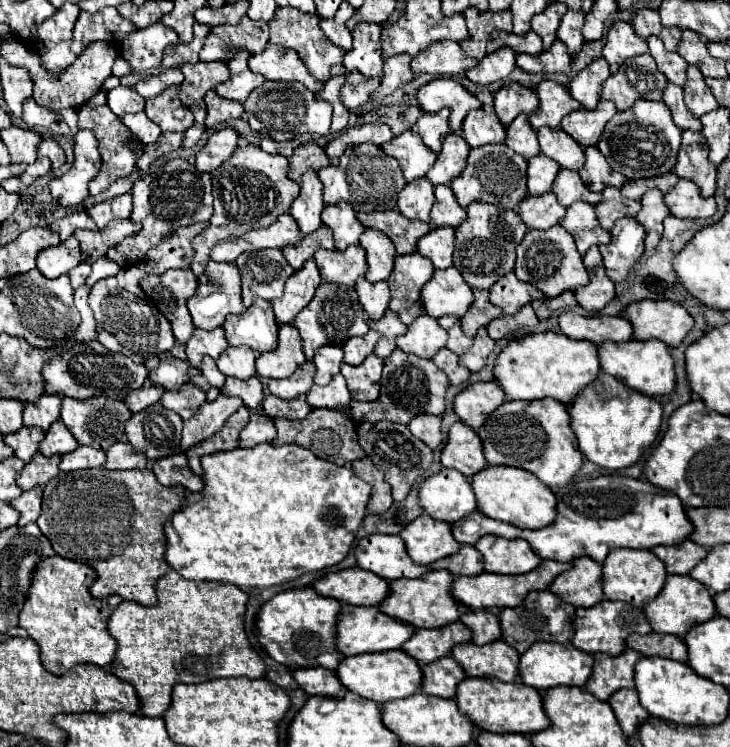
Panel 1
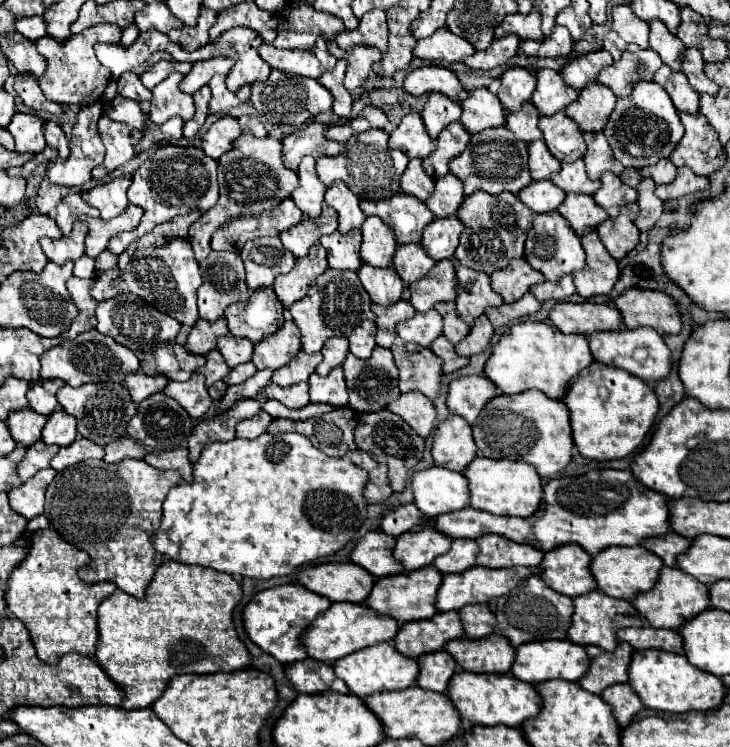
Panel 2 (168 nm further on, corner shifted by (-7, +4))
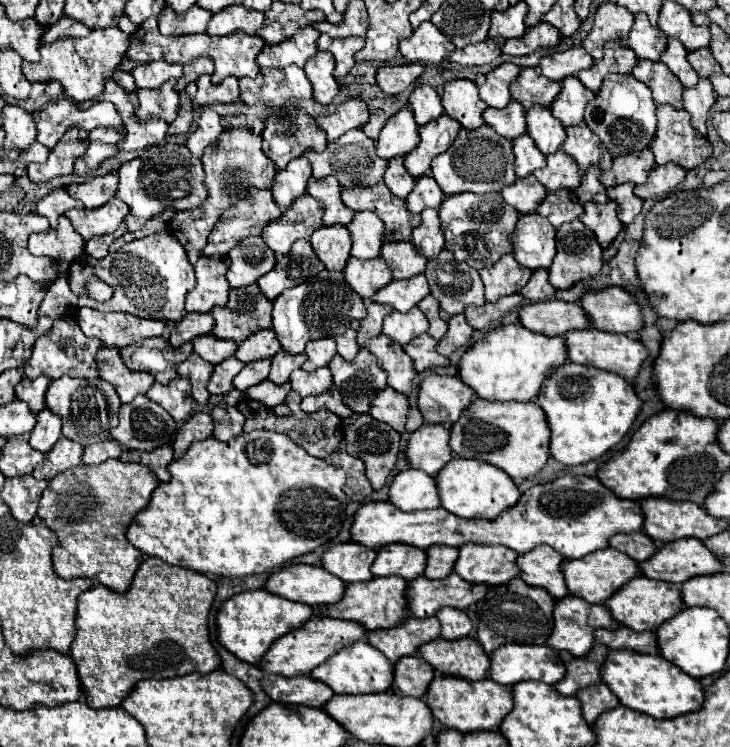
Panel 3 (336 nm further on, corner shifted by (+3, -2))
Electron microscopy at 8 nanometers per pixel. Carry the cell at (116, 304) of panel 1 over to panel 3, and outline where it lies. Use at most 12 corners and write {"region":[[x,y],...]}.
{"region":[[78,309],[88,337],[124,349],[162,337],[164,321]]}

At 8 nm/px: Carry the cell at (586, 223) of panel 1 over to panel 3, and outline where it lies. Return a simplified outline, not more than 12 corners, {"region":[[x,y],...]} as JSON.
{"region":[[572,191],[548,193],[538,207],[558,229],[584,213]]}

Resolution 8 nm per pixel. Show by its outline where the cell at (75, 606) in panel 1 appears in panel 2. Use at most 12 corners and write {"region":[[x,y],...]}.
{"region":[[30,535],[4,589],[38,659],[96,651],[96,609],[82,549]]}

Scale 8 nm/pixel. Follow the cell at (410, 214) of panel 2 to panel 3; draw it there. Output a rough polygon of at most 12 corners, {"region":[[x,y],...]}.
{"region":[[380,183],[342,191],[352,211],[374,211],[386,241],[410,241],[420,215]]}

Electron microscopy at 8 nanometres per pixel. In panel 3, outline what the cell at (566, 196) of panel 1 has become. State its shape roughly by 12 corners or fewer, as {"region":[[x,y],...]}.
{"region":[[564,151],[546,157],[534,177],[552,193],[576,191],[582,175]]}

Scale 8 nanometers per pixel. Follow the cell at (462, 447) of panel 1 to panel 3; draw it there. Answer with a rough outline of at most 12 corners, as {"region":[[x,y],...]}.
{"region":[[424,423],[410,435],[412,469],[436,477],[452,459],[446,425]]}

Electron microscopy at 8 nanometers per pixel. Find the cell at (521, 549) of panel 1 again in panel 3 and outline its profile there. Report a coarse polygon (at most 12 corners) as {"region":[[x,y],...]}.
{"region":[[504,545],[460,547],[454,571],[472,583],[504,585],[520,575]]}

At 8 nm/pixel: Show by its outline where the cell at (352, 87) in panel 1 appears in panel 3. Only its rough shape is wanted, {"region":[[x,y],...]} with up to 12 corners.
{"region":[[358,37],[318,39],[318,49],[332,51],[334,75],[342,81],[356,65],[354,53],[364,47]]}

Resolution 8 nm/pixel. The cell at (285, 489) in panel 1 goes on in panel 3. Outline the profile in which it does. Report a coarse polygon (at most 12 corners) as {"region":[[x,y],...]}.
{"region":[[282,433],[196,441],[126,539],[278,571],[346,521],[346,473]]}

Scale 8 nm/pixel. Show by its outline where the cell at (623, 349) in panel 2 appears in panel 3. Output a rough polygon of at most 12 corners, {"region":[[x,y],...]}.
{"region":[[600,329],[568,331],[570,361],[634,381],[648,349]]}

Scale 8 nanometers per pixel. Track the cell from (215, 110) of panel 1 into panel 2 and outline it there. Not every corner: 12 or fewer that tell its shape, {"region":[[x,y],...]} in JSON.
{"region":[[224,75],[208,83],[210,113],[226,113],[230,107],[250,101],[250,85],[228,91]]}

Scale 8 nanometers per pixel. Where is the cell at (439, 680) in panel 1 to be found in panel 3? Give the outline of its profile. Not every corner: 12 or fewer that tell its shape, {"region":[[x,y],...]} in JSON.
{"region":[[418,655],[394,665],[396,695],[424,697],[436,671]]}

